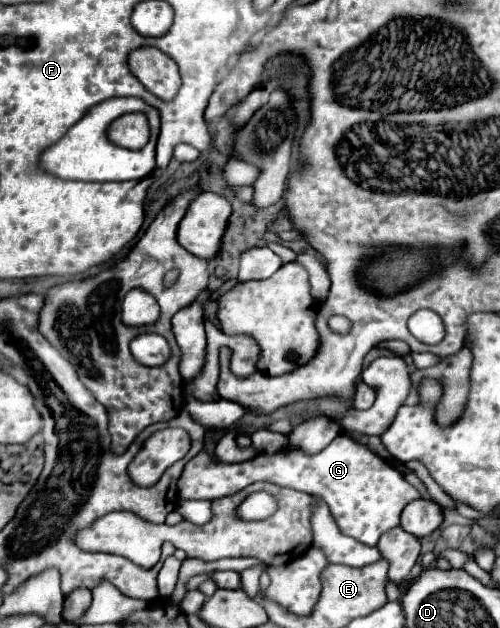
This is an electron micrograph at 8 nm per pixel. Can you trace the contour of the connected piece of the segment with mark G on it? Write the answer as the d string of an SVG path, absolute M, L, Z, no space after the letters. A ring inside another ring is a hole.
M347 433L337 435L323 451L315 455L309 455L303 449L287 447L273 455L255 455L243 463L223 463L201 451L187 461L177 487L181 499L213 501L217 497L233 495L255 481L269 481L308 494L323 495L333 518L340 521L341 531L365 545L377 545L383 533L399 525L403 507L415 499L421 499L421 493L409 481L405 481L395 467L377 457L365 445L353 441Z

